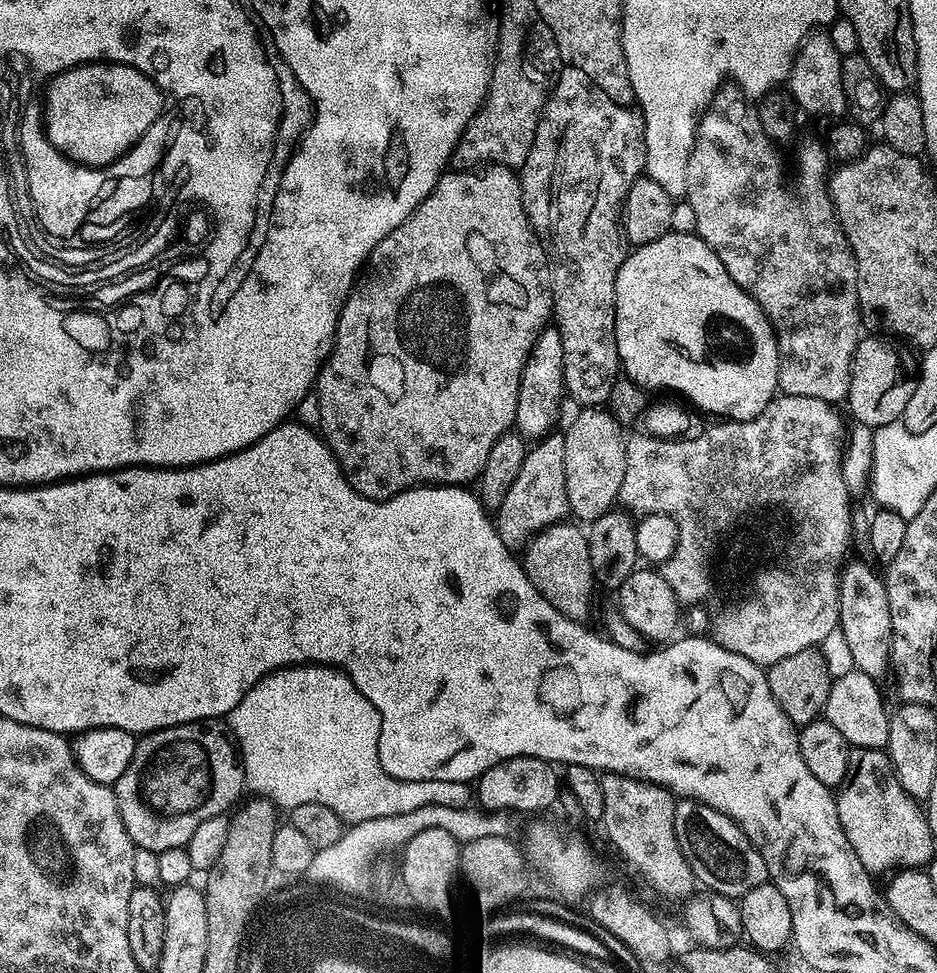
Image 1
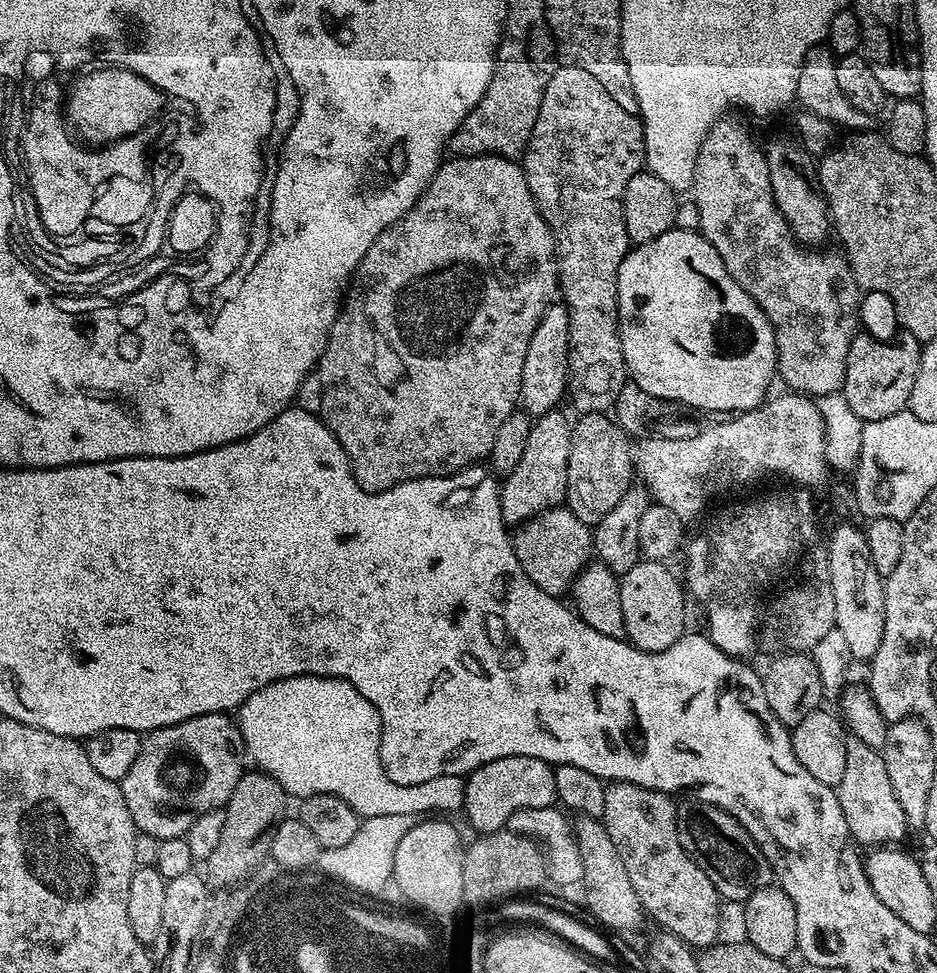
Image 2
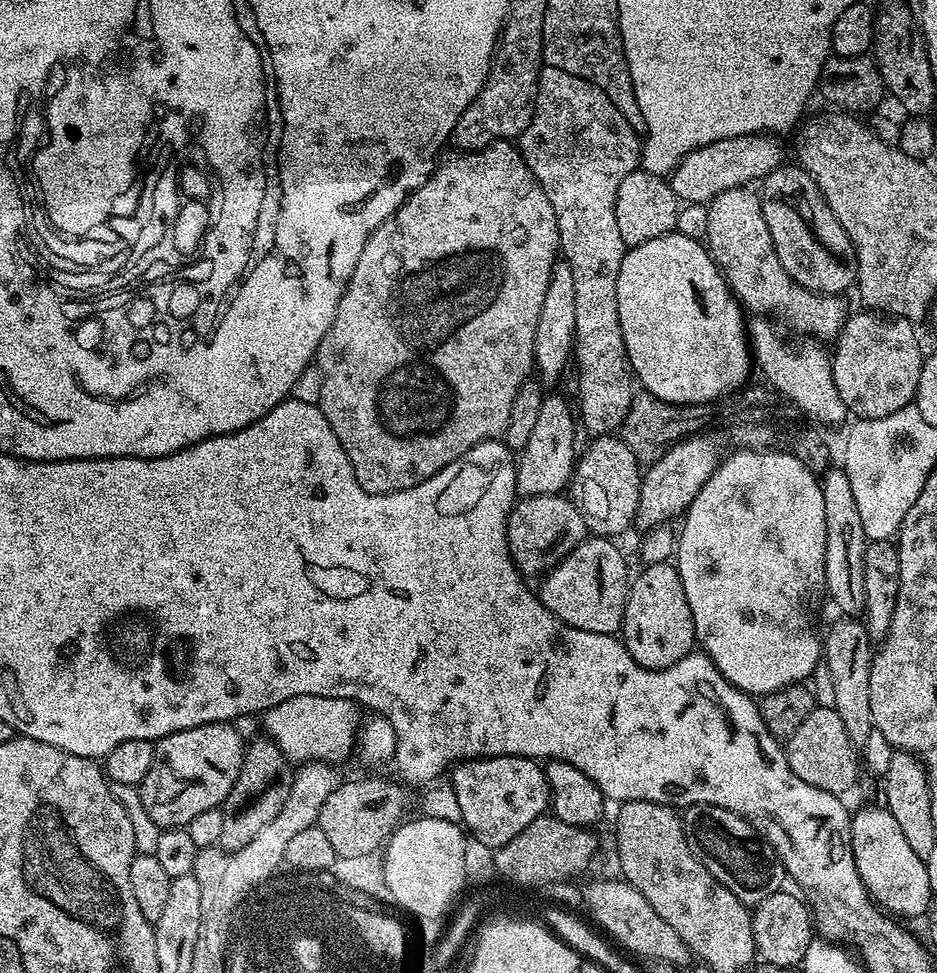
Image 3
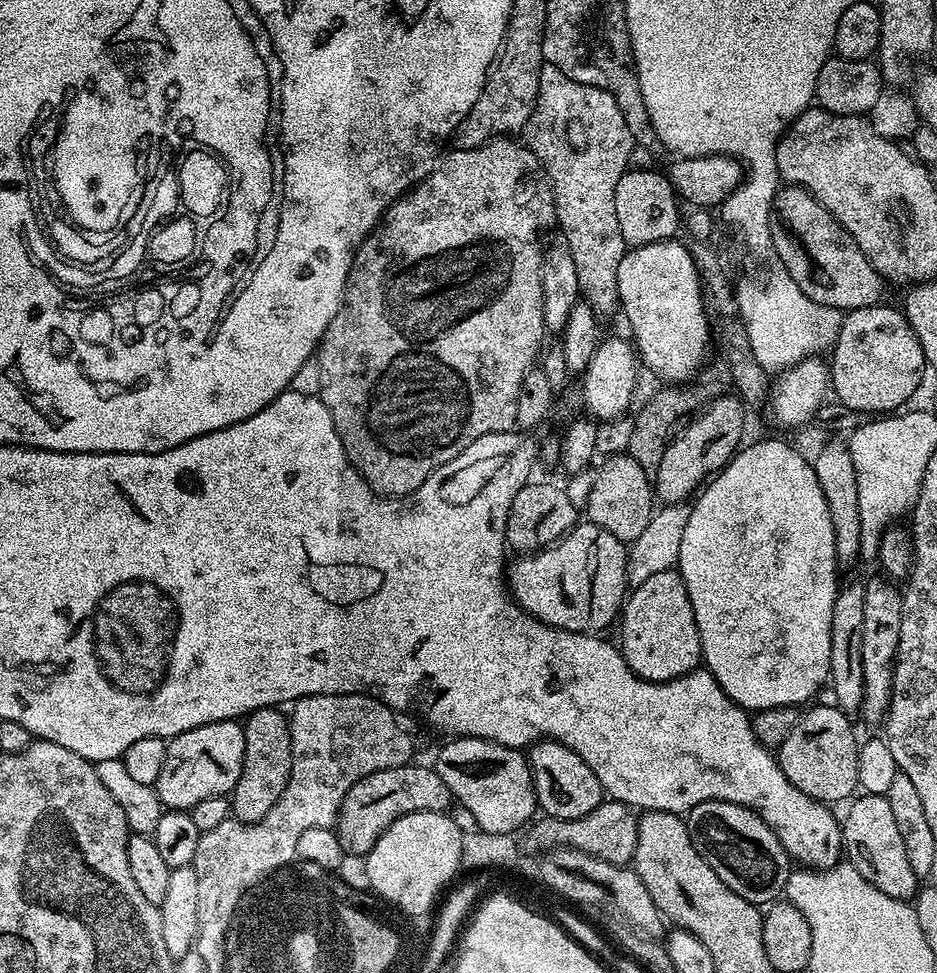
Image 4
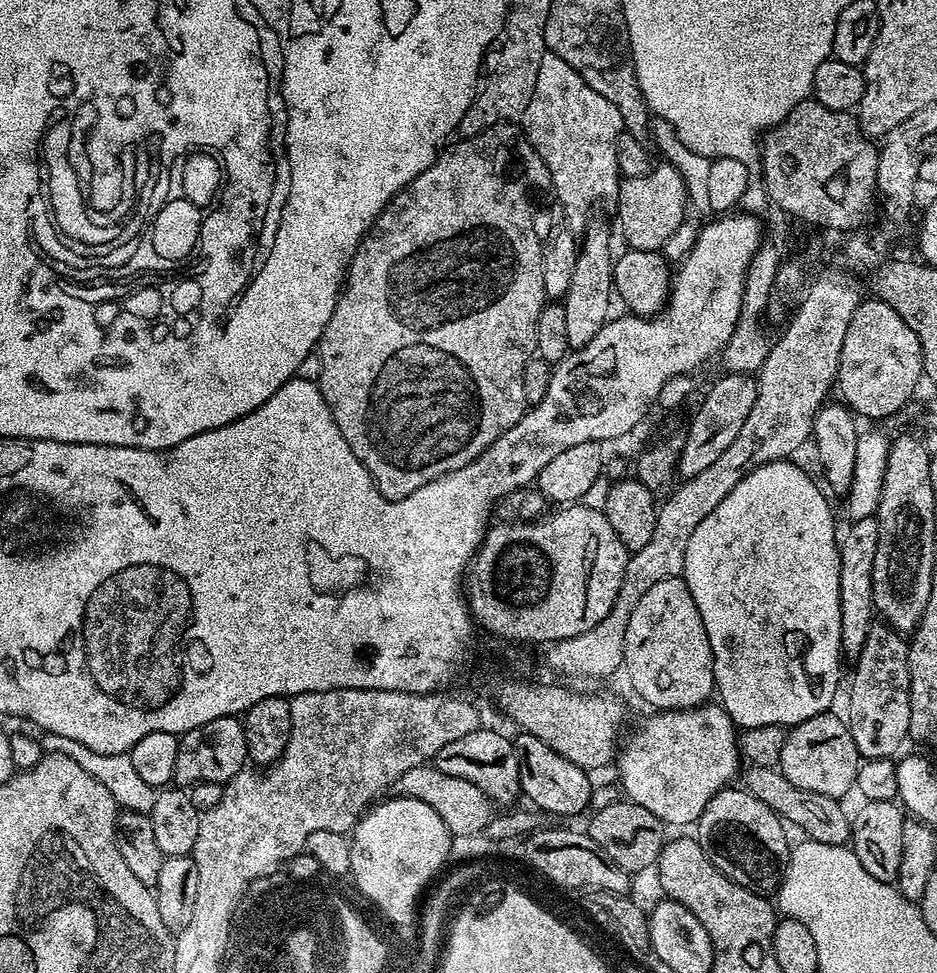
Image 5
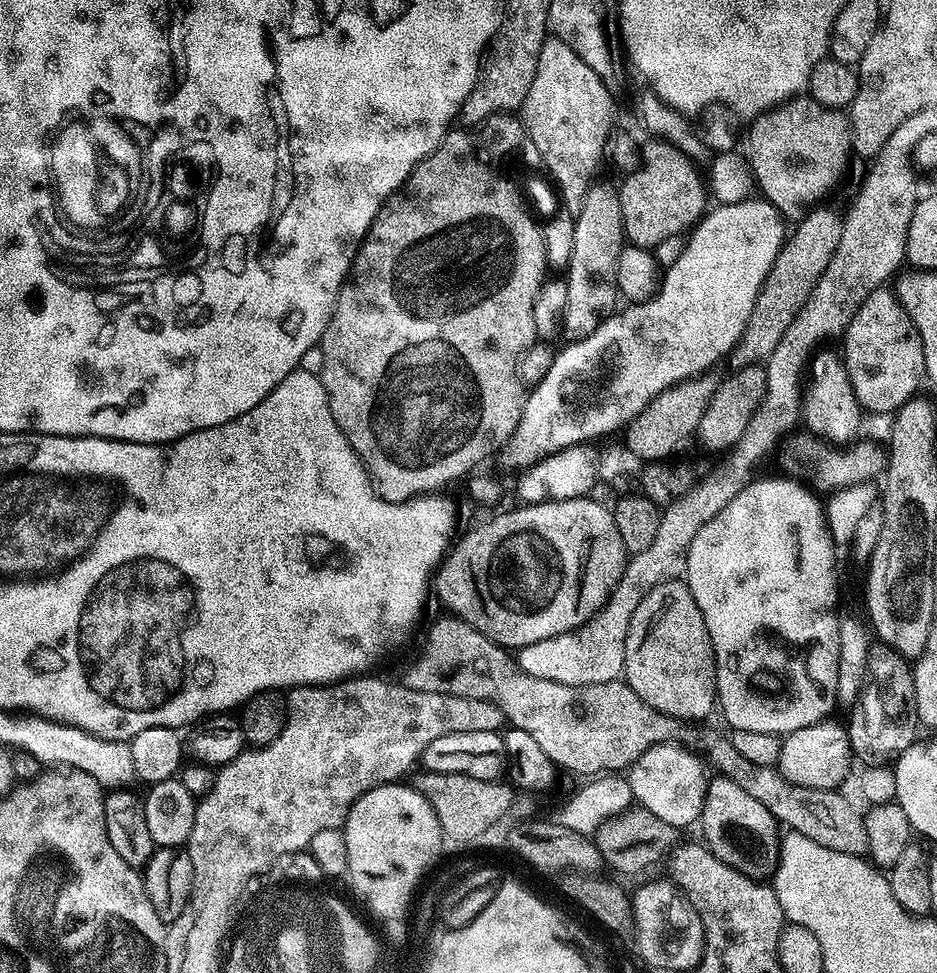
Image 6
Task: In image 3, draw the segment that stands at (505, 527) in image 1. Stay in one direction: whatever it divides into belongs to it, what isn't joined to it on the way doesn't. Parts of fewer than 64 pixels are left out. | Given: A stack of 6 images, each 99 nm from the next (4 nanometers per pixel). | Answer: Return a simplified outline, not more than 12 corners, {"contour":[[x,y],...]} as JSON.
{"contour":[[545,395],[519,453],[521,497],[560,494],[578,459],[576,424]]}

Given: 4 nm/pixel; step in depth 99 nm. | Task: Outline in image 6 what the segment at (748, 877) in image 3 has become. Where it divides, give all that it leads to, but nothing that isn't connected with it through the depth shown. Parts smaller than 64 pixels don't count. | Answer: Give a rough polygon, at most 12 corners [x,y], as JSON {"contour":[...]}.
{"contour":[[709,779],[698,824],[719,860],[771,877],[778,821],[738,782]]}

